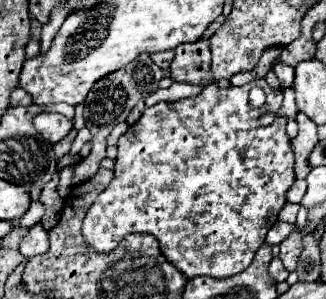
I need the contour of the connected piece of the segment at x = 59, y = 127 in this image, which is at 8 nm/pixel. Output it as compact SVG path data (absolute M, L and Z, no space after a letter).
M40 113L34 117L34 125L40 129L44 139L58 143L74 129L74 119L68 119L60 113Z

